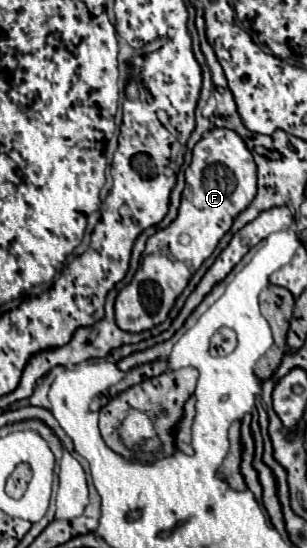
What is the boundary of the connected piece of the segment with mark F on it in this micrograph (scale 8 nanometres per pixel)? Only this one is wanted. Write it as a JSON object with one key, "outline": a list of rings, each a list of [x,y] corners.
{"outline":[[[212,129],[202,137],[186,169],[186,189],[176,221],[156,231],[142,253],[140,267],[130,285],[116,297],[116,325],[128,333],[142,333],[164,323],[190,277],[212,255],[234,219],[256,197],[256,163],[244,141],[230,129]]]}

